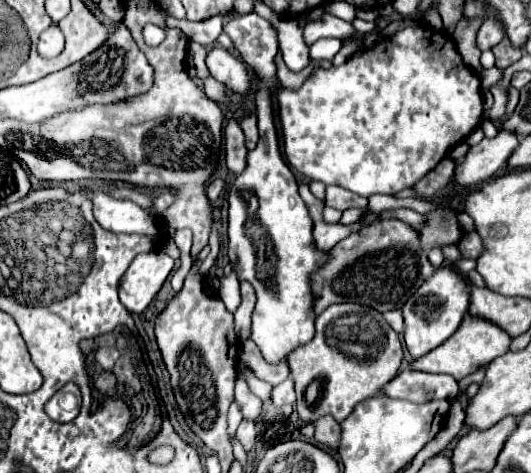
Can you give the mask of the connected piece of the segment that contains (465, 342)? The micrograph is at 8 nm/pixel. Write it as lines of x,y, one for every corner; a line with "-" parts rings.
466,313
466,317
462,319
462,325
458,327
458,333
454,333
454,337
446,341
446,345
440,345
438,349
432,349
430,353
426,353
426,357
412,361
412,367
426,373
446,373
446,375
452,375
456,381
460,381
462,377
472,375
480,367
488,365
498,355
506,353
510,349
510,343
512,343
512,337
506,337
506,333
498,329
498,325
490,325
488,321
478,321
476,317
470,317
470,313

